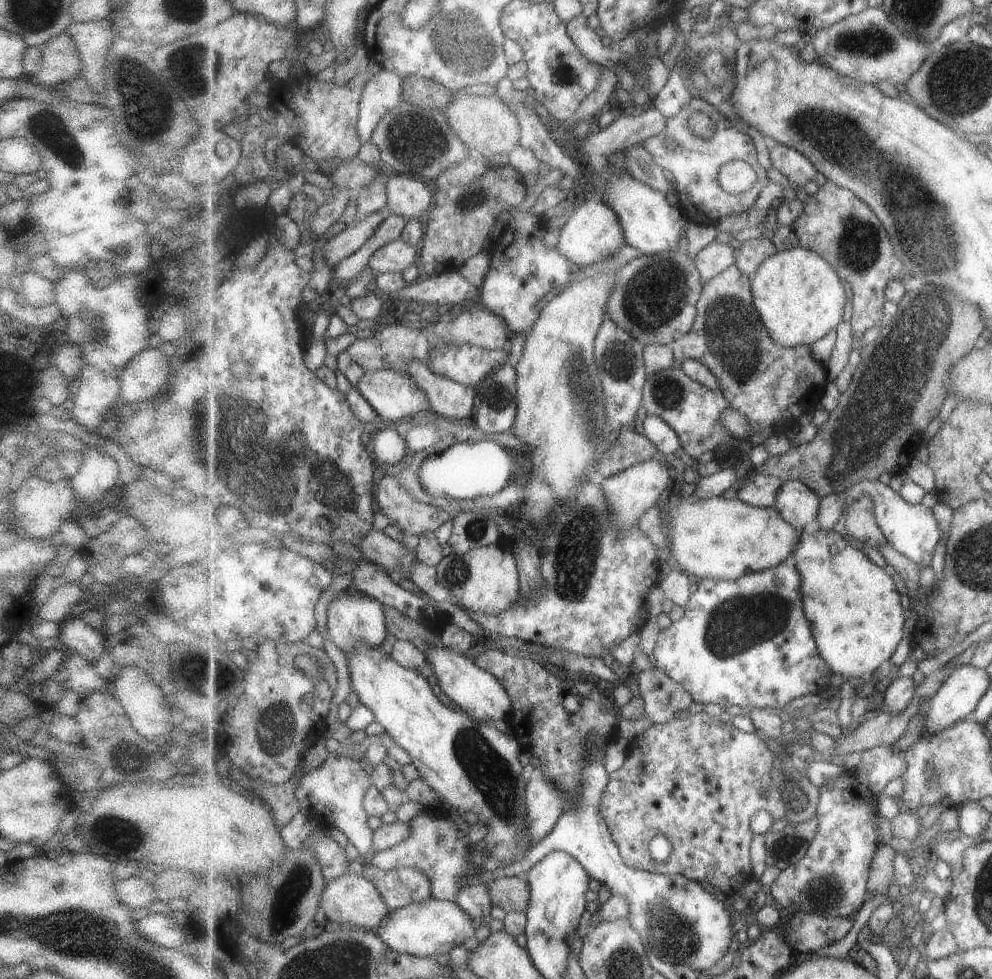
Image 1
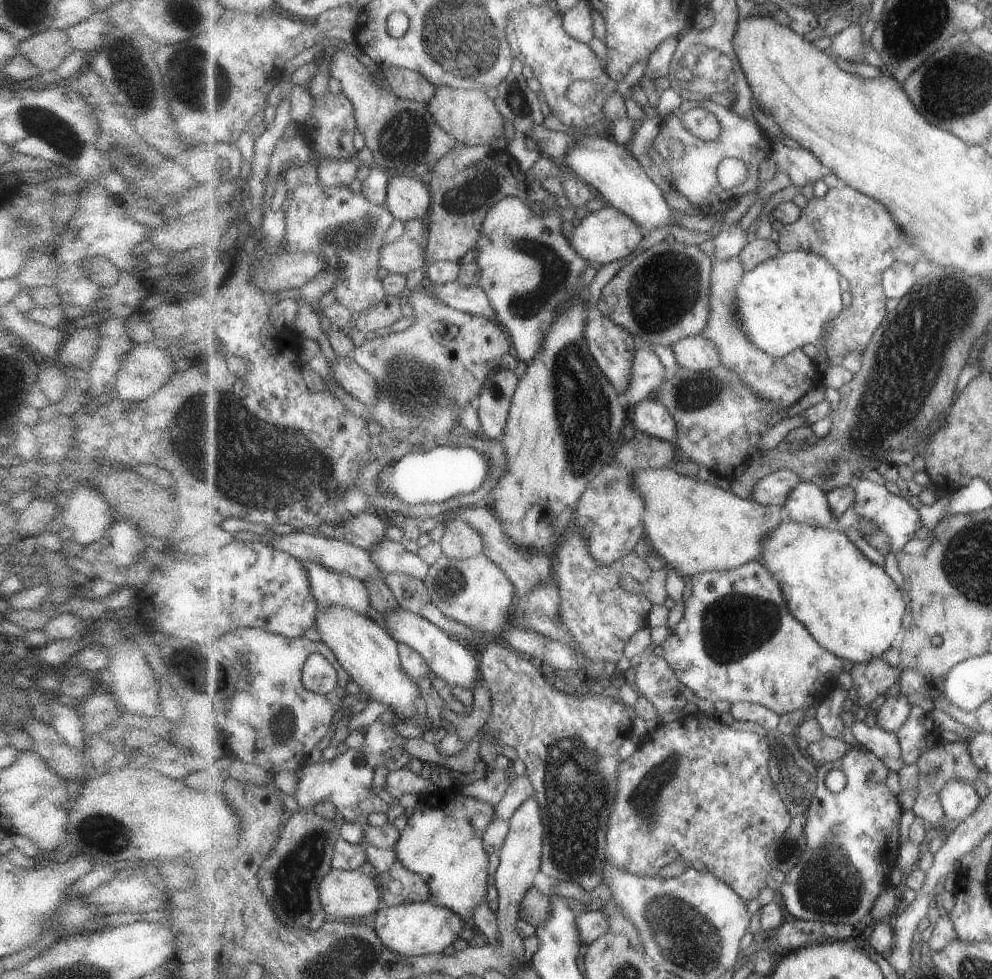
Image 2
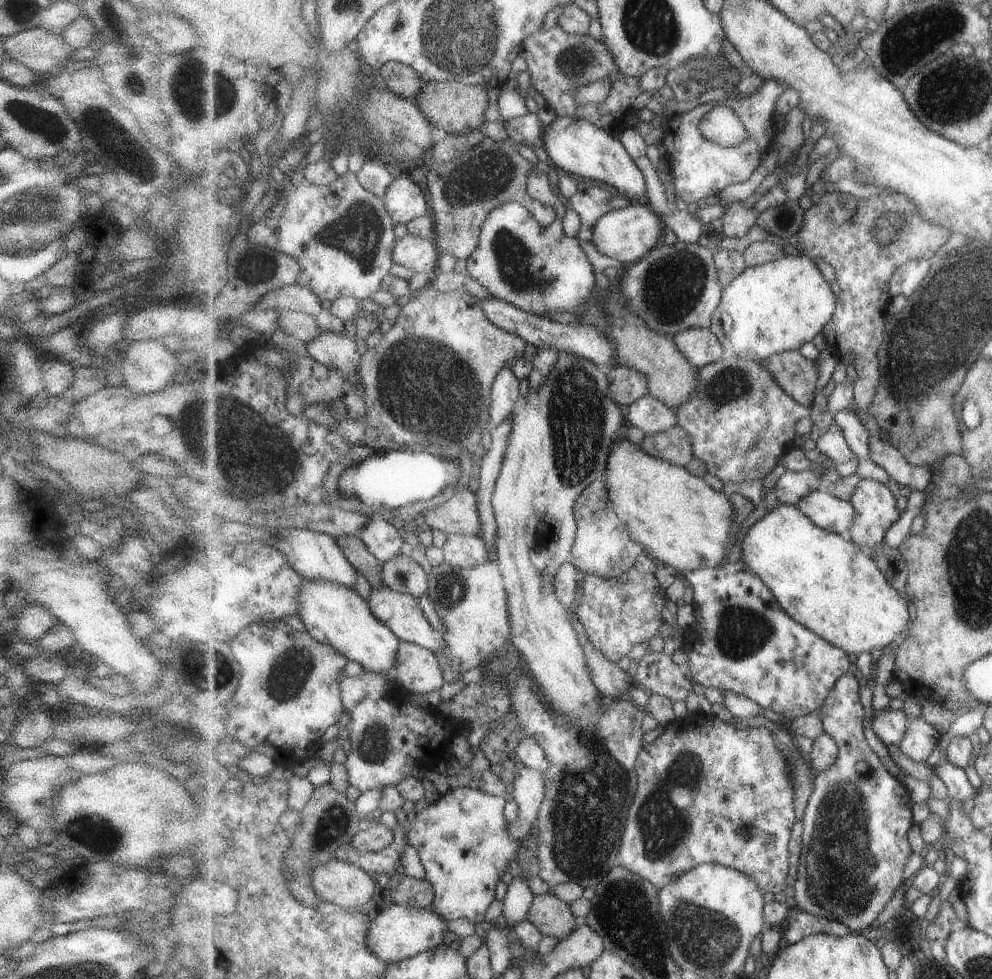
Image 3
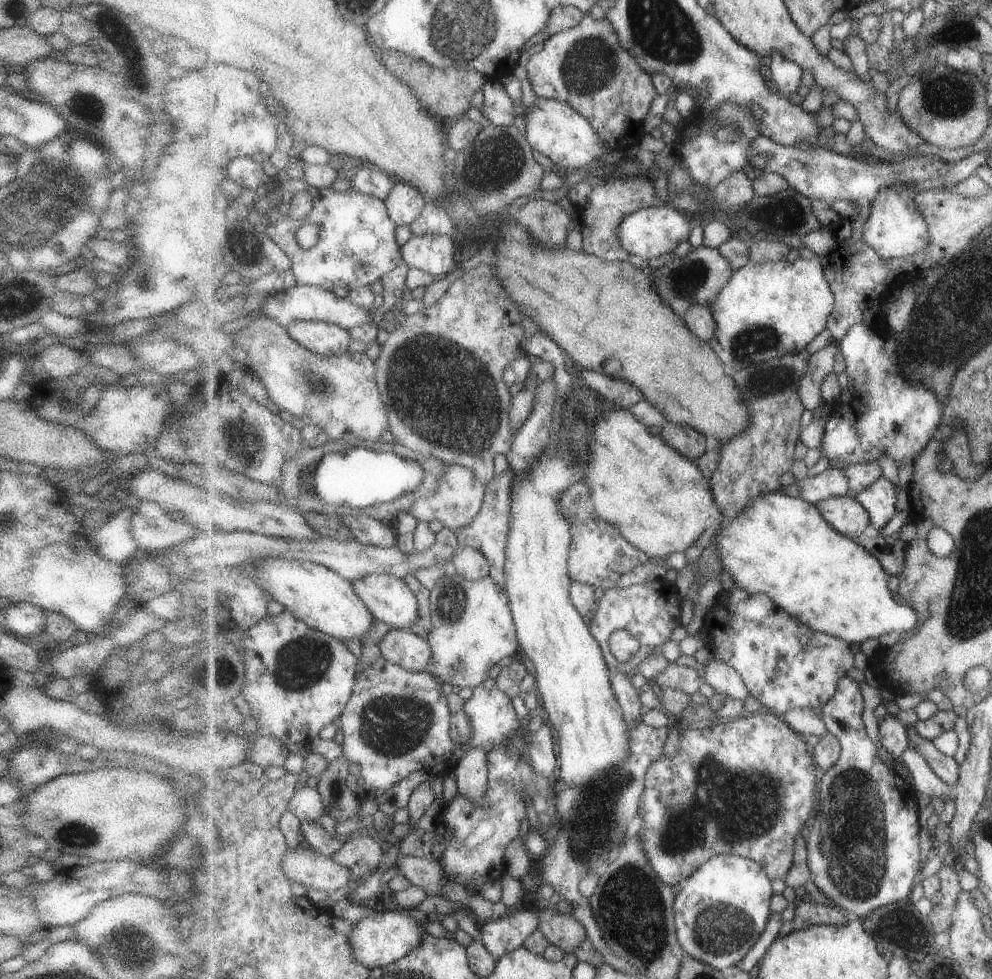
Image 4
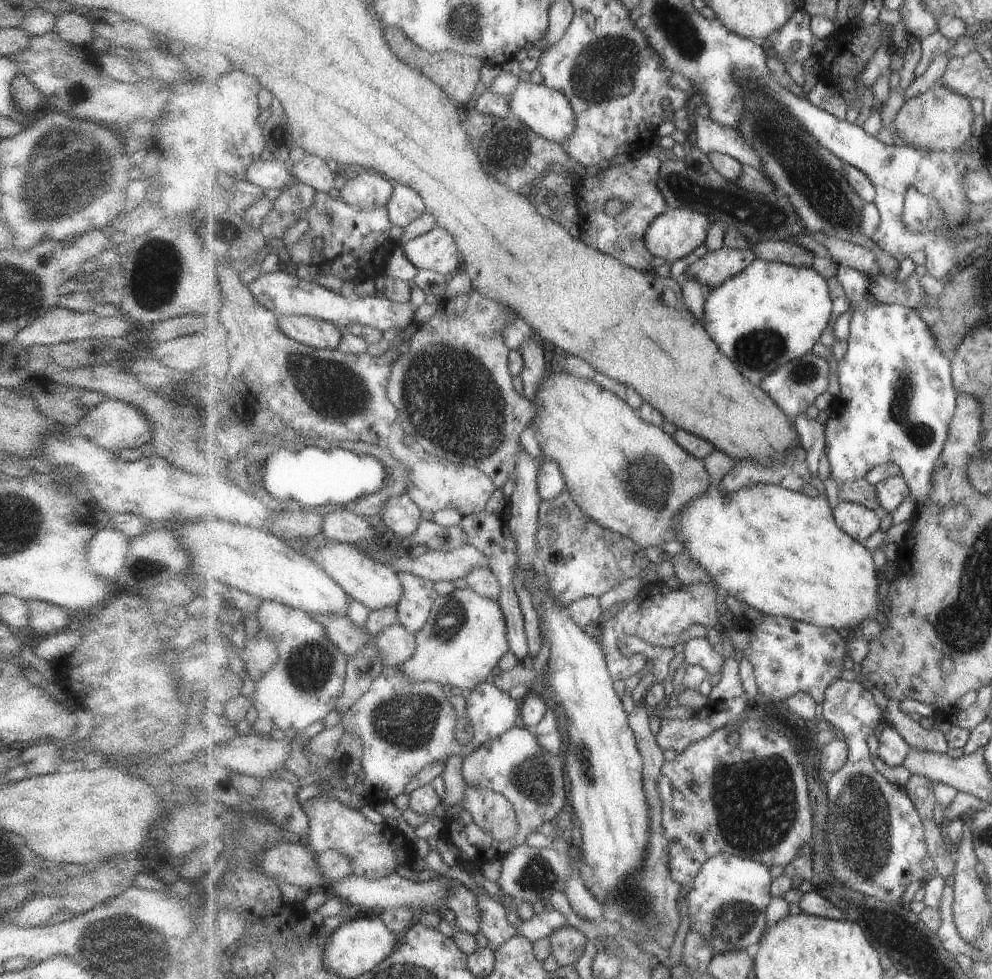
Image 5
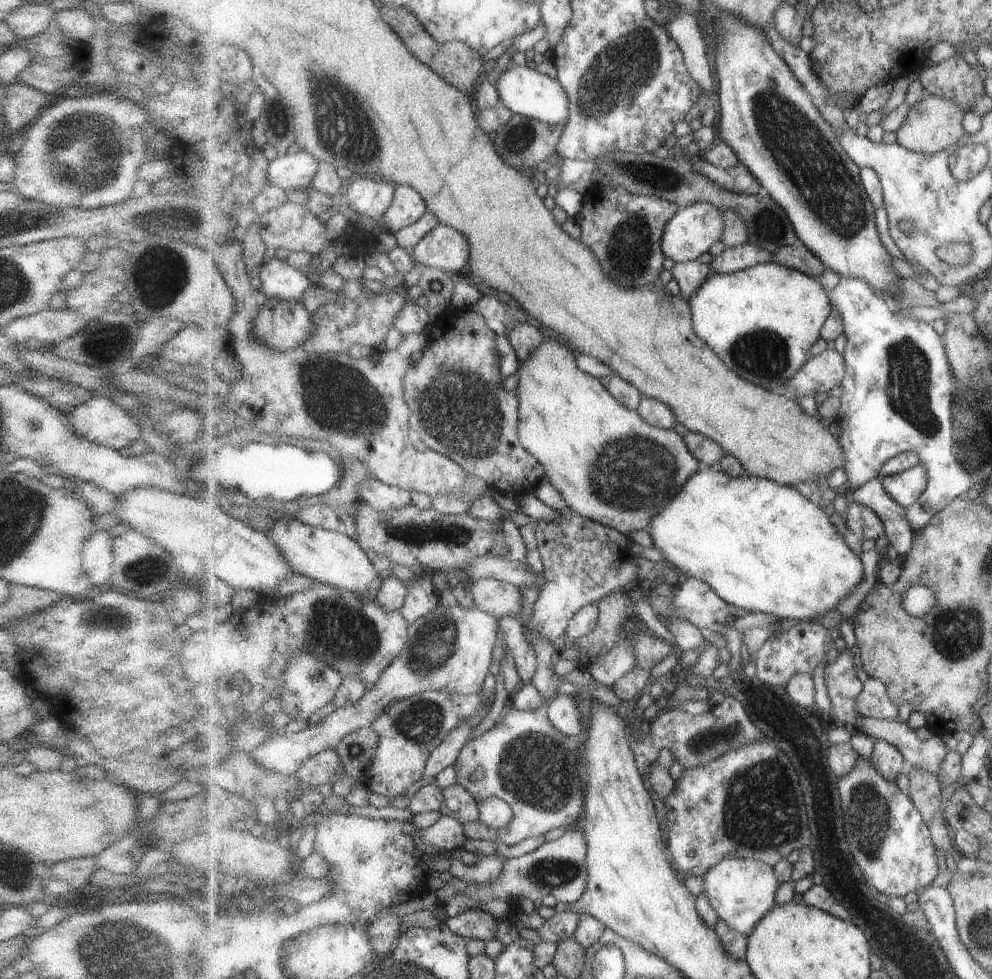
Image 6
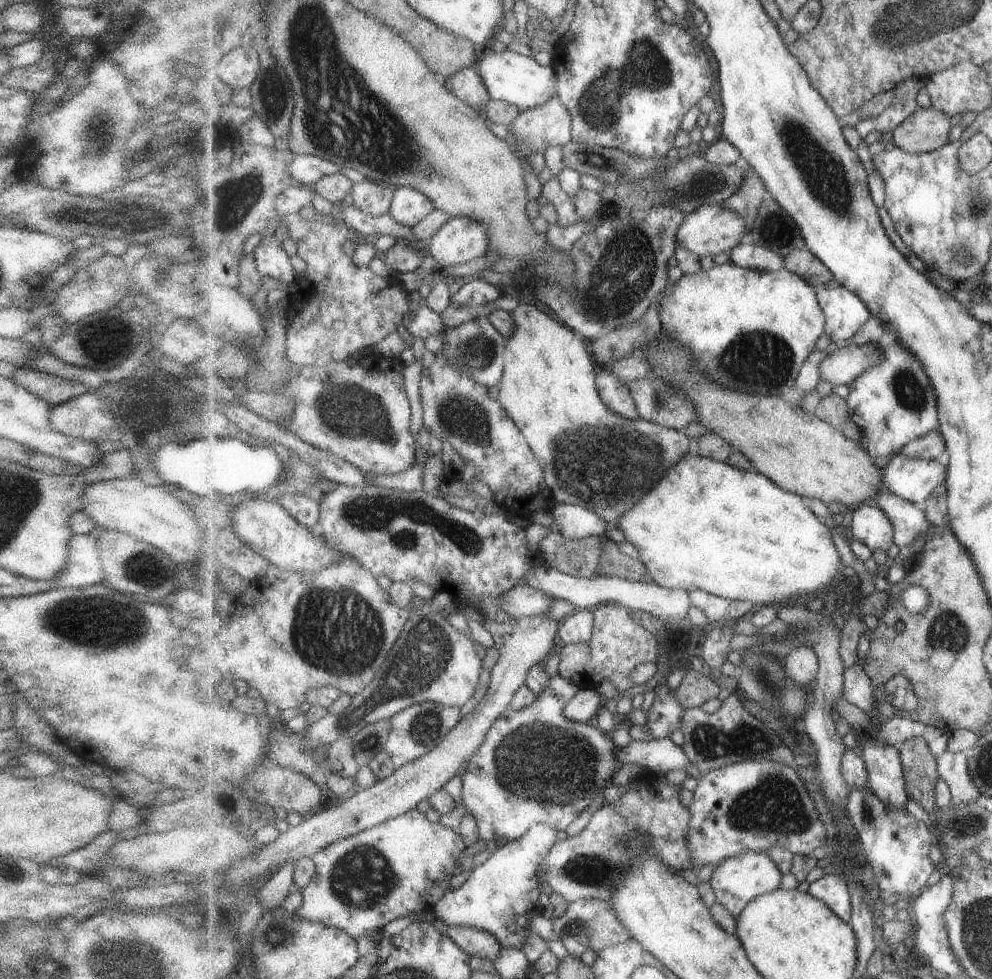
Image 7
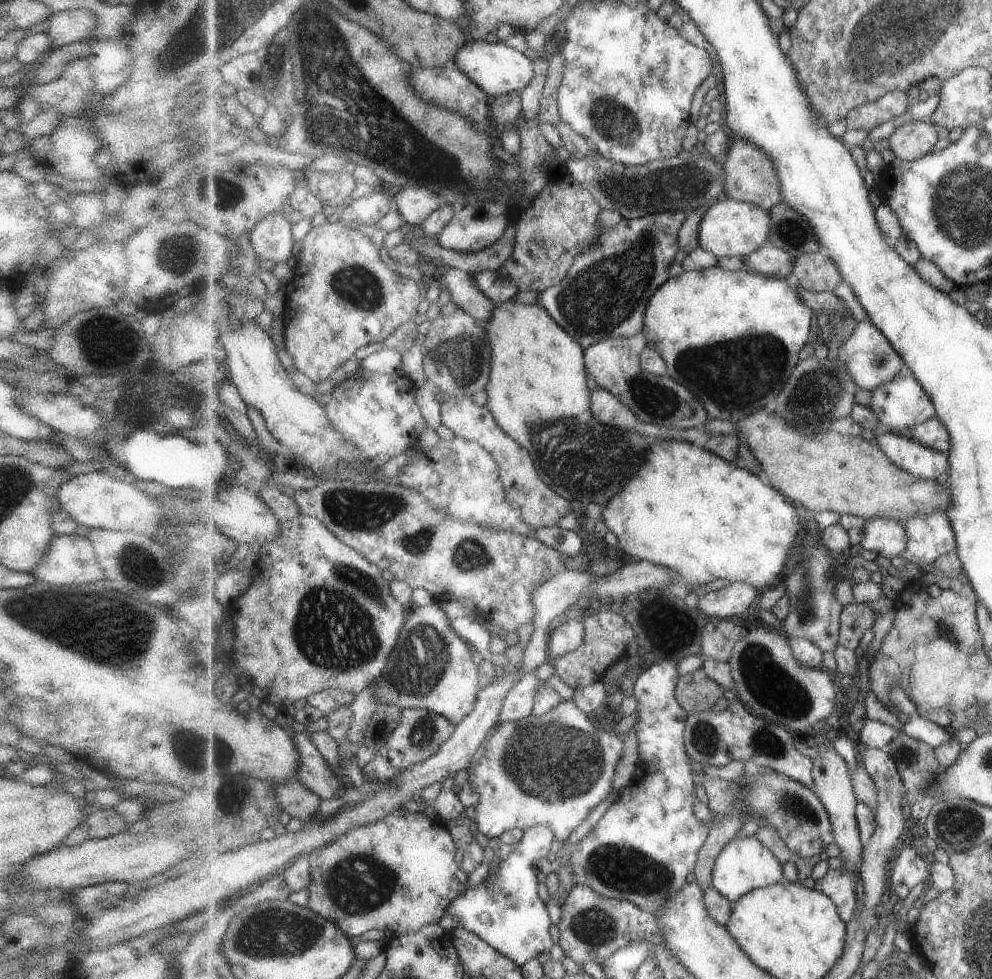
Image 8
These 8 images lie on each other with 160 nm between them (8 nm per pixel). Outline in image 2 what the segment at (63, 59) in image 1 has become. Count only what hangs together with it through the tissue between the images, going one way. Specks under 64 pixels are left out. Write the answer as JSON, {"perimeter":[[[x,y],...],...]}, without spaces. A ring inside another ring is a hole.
{"perimeter":[[[53,26],[17,44],[18,52],[37,67],[39,75],[57,70],[65,56],[73,51],[65,32]]]}

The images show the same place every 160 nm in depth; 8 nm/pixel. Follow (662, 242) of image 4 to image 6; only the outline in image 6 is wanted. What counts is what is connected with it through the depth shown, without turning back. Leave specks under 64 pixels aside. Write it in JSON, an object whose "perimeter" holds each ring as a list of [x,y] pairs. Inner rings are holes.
{"perimeter":[[[698,202],[680,208],[679,212],[667,223],[662,238],[662,251],[675,263],[697,259],[705,252],[709,253],[710,248],[722,240],[725,230],[724,211],[714,204]]]}

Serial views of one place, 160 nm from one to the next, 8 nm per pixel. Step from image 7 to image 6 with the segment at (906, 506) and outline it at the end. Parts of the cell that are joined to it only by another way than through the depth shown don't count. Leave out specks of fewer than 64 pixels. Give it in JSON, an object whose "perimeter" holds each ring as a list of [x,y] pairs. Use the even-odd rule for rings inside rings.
{"perimeter":[[[877,475],[873,480],[857,487],[852,500],[875,511],[883,521],[886,536],[899,556],[905,556],[913,548],[914,530],[908,523],[907,509],[896,503],[885,490],[883,478]]]}

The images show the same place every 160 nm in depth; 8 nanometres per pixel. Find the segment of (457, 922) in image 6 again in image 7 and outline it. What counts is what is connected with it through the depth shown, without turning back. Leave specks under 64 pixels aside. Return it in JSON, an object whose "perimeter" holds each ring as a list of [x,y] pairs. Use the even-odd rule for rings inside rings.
{"perimeter":[[[451,925],[447,934],[470,955],[488,958],[492,962],[500,956],[502,944],[495,935],[478,928]]]}

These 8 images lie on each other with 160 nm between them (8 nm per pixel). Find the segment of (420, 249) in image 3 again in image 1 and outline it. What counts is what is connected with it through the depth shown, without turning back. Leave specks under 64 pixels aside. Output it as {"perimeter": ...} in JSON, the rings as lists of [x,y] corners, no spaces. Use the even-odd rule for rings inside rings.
{"perimeter":[[[398,239],[377,250],[370,259],[368,267],[376,276],[384,273],[402,273],[412,264],[417,265],[418,257],[418,247]]]}

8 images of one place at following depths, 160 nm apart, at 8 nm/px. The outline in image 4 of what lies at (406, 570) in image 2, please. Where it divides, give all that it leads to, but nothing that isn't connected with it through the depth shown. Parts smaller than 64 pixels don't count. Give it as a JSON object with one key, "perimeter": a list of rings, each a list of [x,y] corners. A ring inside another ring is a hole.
{"perimeter":[[[361,513],[346,514],[345,524],[358,541],[366,545],[378,547],[395,546],[397,542],[397,530],[394,526],[388,525],[386,521],[378,517],[363,516]]]}

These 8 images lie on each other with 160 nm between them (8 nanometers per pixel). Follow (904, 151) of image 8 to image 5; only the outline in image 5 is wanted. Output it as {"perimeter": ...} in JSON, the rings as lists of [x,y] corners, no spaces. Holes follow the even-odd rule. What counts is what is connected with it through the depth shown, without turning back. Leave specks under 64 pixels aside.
{"perimeter":[[[941,78],[924,93],[904,101],[892,126],[898,136],[915,149],[953,152],[973,137],[975,117],[971,99],[947,88]]]}

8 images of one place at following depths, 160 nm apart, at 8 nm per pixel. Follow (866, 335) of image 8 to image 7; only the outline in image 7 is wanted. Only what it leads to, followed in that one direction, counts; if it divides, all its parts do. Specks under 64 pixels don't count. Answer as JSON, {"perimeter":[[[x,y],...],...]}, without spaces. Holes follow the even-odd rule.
{"perimeter":[[[880,341],[876,343],[844,343],[822,362],[821,382],[825,387],[829,384],[850,385],[867,369],[885,360],[885,351]]]}

